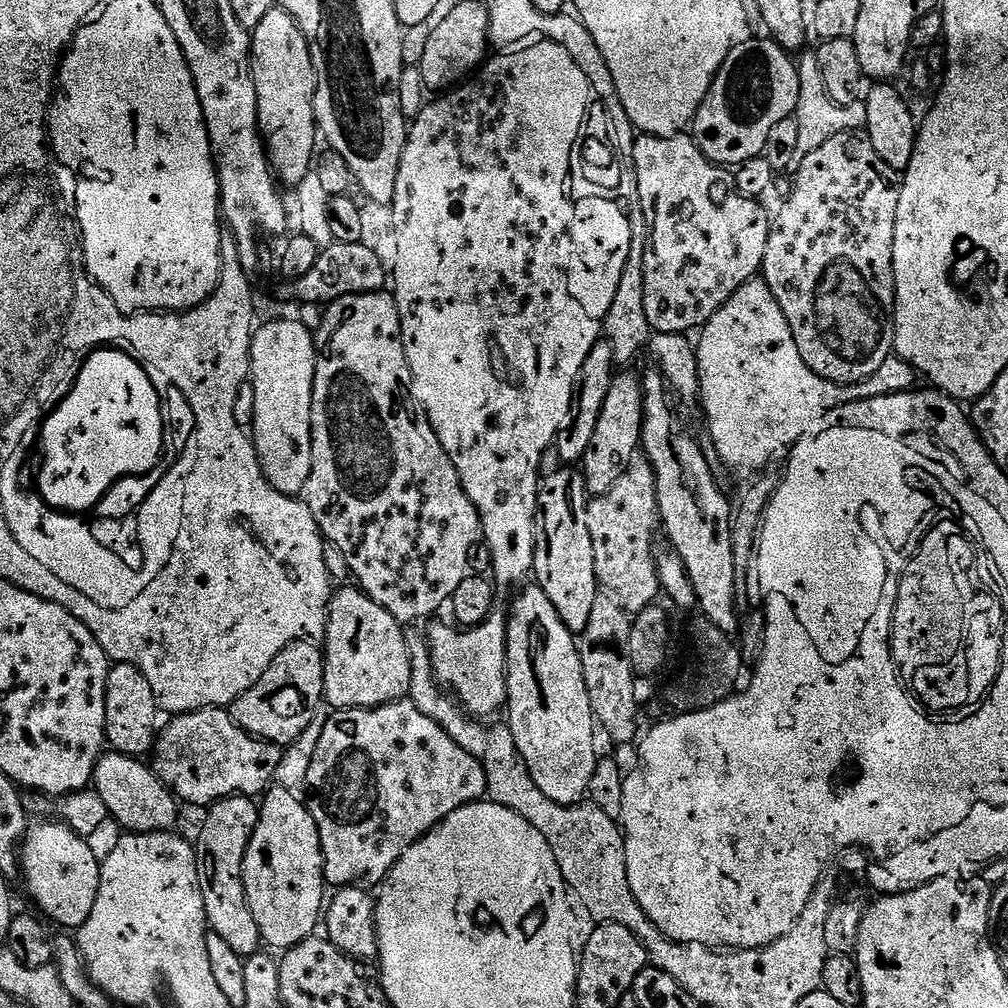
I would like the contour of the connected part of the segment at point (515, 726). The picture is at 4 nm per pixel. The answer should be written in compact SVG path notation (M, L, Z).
M539 586L525 587L512 604L508 621L508 703L506 727L514 734L514 746L526 762L538 790L550 802L562 805L581 803L588 796L590 778L594 778L598 751L595 748L595 727L588 683L582 670L577 637L558 618L554 602L546 598Z

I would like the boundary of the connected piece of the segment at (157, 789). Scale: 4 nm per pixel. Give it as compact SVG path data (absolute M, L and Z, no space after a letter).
M111 750L105 751L100 761L94 766L91 787L102 796L106 802L108 815L117 820L125 833L130 832L166 832L177 827L176 825L176 804L177 797L167 784L163 784L160 777L156 775L151 767L144 765L143 759L127 756L121 752Z

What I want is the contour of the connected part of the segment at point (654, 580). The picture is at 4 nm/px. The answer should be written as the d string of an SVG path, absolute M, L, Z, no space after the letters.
M634 462L610 486L606 494L589 499L586 504L588 529L590 530L590 542L594 546L594 566L596 578L601 585L609 588L611 595L625 613L635 614L653 607L657 603L656 595L661 595L660 575L656 569L657 553L652 552L656 544L656 530L661 527L660 506L656 493L656 475L651 466L646 462Z

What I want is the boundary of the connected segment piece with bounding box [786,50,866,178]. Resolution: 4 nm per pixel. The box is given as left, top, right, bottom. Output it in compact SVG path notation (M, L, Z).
M803 51L799 55L796 65L800 84L799 101L796 104L794 113L798 122L798 145L797 155L794 158L795 162L790 165L786 173L792 178L801 169L801 163L805 158L822 146L823 143L828 142L830 138L836 137L839 133L859 131L864 128L866 122L866 106L864 102L854 103L848 108L842 108L829 98L815 51Z

